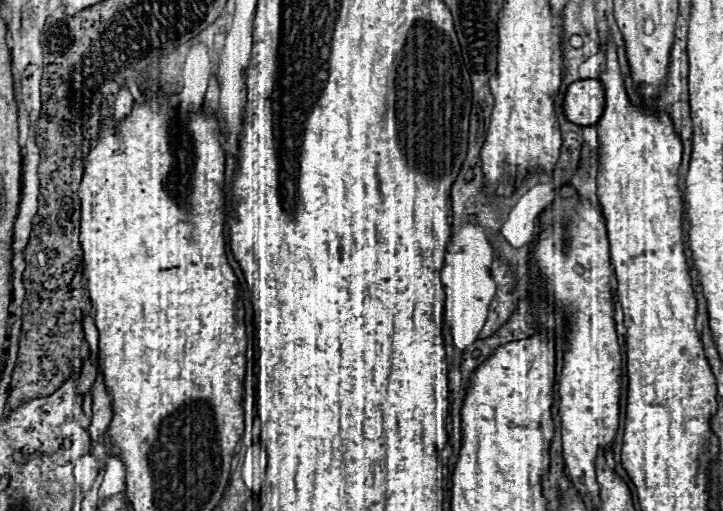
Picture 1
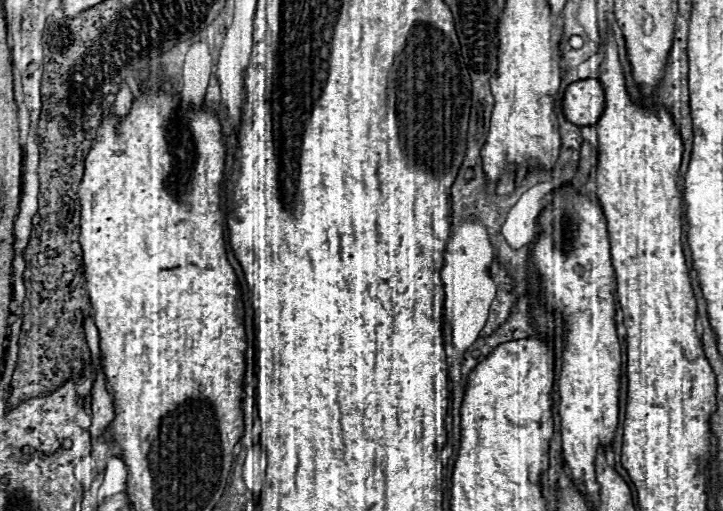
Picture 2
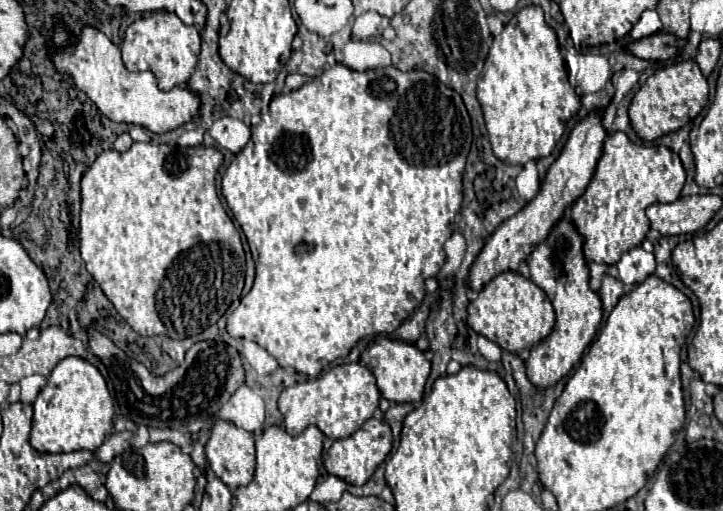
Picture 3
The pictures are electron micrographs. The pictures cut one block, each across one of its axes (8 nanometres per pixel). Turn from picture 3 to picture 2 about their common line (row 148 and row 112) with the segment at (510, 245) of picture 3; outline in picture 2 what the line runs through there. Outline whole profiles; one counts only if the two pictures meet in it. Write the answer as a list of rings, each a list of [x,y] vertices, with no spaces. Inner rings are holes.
[[[598,80],[572,82],[562,100],[562,112],[568,122],[576,126],[592,126],[604,110],[604,90]]]

